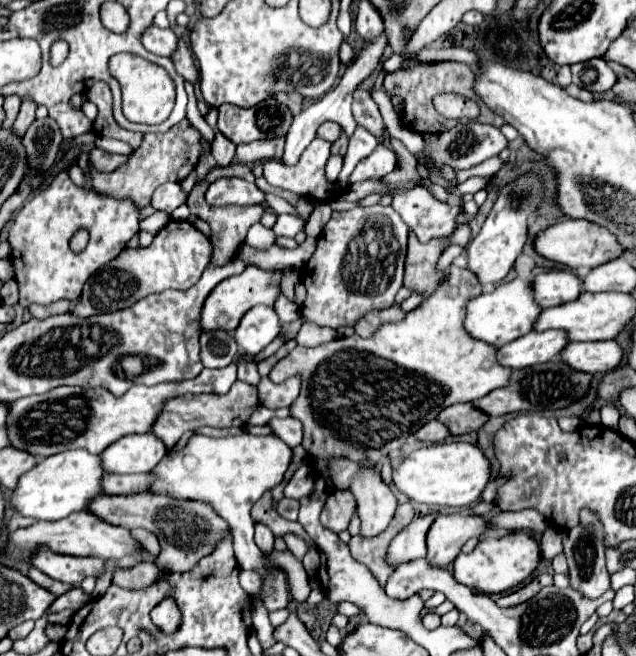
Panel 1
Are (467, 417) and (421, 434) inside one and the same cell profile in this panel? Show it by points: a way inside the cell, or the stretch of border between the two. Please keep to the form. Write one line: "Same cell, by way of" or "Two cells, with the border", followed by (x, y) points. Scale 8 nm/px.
Two cells, with the border (436, 418), (438, 421), (440, 421), (441, 424), (444, 424), (448, 428), (450, 438)

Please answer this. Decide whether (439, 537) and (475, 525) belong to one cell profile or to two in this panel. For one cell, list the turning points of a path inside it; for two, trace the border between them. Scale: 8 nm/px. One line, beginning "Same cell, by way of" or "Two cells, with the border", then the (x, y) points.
Same cell, by way of (457, 531)

